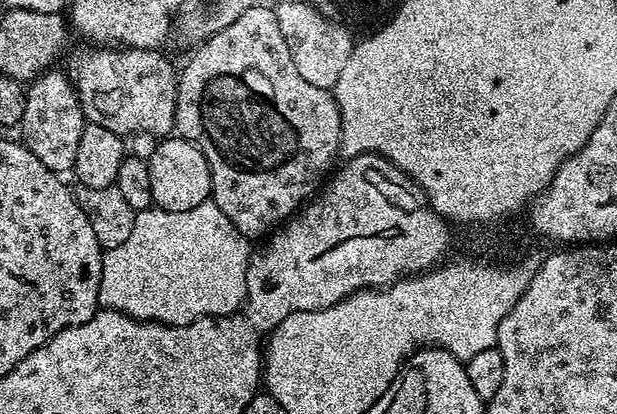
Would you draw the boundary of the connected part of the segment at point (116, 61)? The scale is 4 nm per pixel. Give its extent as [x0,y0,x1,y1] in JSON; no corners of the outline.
[70,46,178,138]

